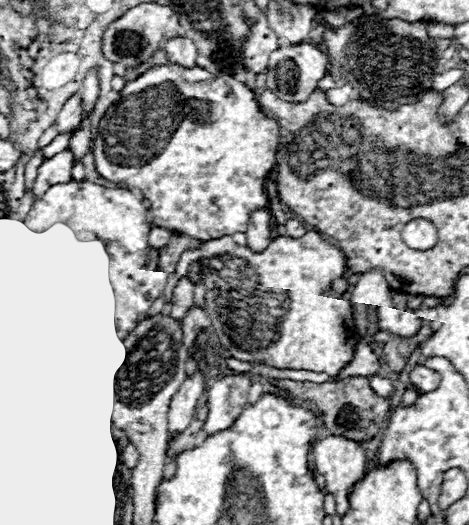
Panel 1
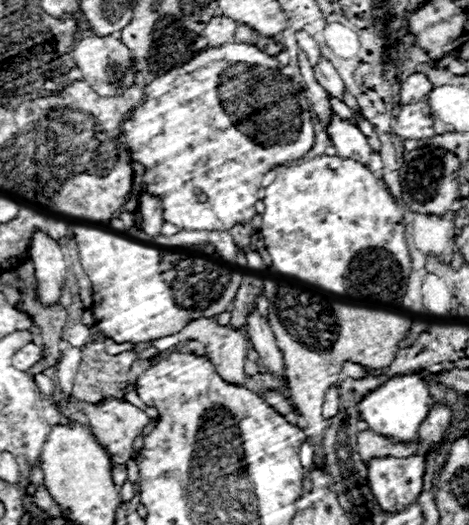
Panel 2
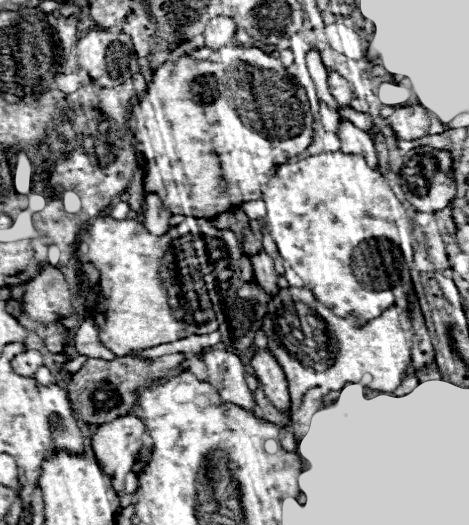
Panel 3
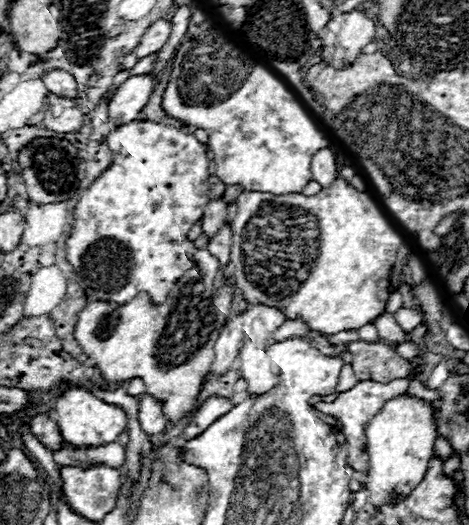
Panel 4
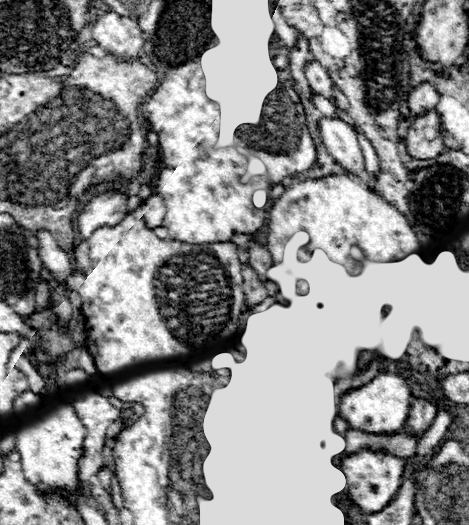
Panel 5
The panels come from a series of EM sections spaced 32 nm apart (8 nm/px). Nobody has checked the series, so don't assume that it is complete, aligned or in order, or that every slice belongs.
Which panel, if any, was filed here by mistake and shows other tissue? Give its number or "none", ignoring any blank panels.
none

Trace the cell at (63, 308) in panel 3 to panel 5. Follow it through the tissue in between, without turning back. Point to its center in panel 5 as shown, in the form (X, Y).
(58, 262)

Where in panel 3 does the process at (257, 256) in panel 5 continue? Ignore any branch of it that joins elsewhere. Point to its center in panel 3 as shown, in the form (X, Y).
(264, 273)

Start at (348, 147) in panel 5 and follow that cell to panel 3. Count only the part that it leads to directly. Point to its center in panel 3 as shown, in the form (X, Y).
(353, 141)

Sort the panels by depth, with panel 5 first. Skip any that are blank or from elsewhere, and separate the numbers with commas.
5, 4, 2, 1, 3

